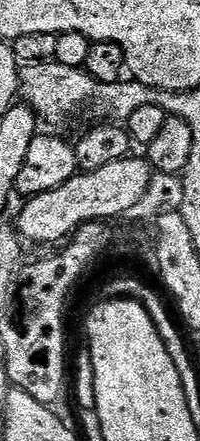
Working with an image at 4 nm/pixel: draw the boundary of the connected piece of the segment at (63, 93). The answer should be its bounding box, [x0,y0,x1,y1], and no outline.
[20,61,162,123]

